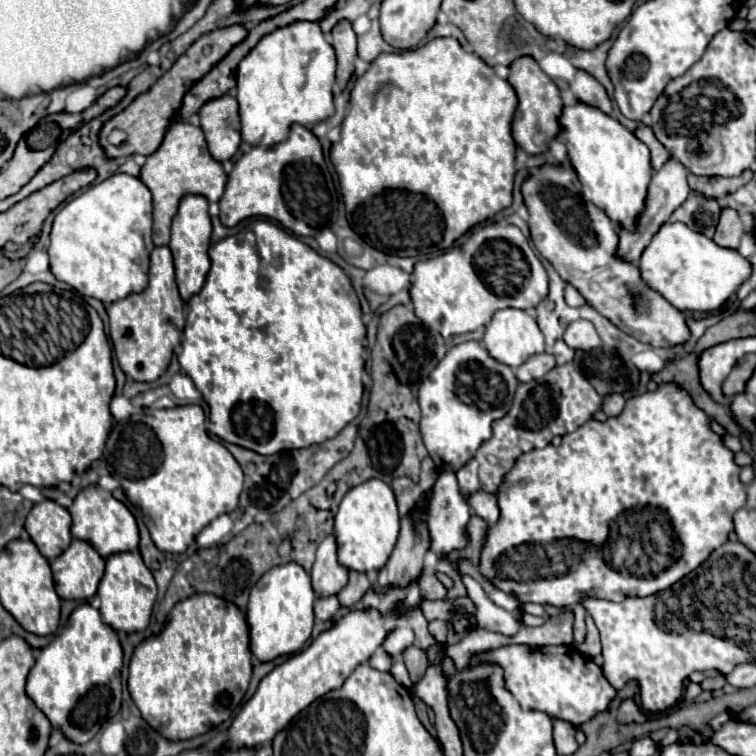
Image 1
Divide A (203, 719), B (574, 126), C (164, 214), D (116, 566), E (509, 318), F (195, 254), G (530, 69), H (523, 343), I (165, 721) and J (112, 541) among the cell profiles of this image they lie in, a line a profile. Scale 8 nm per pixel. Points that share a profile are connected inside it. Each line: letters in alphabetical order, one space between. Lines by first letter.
A I
B
C
D
E H
F
G
J

